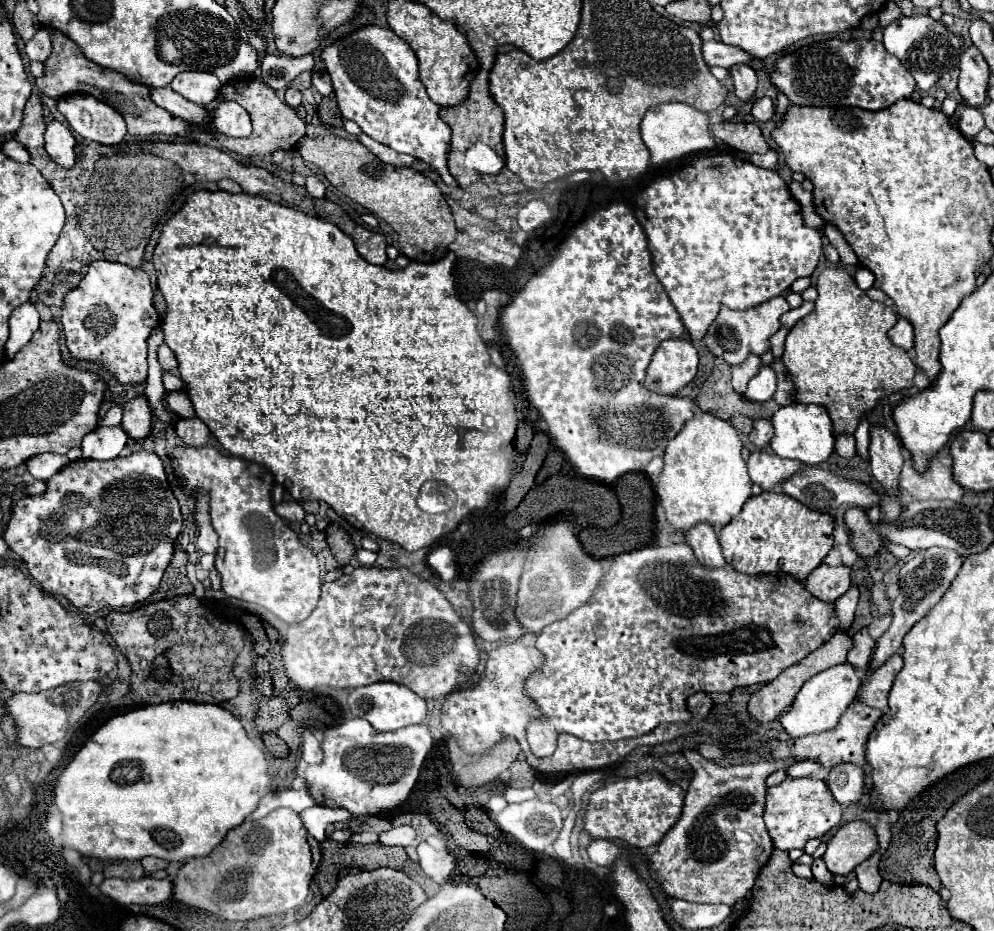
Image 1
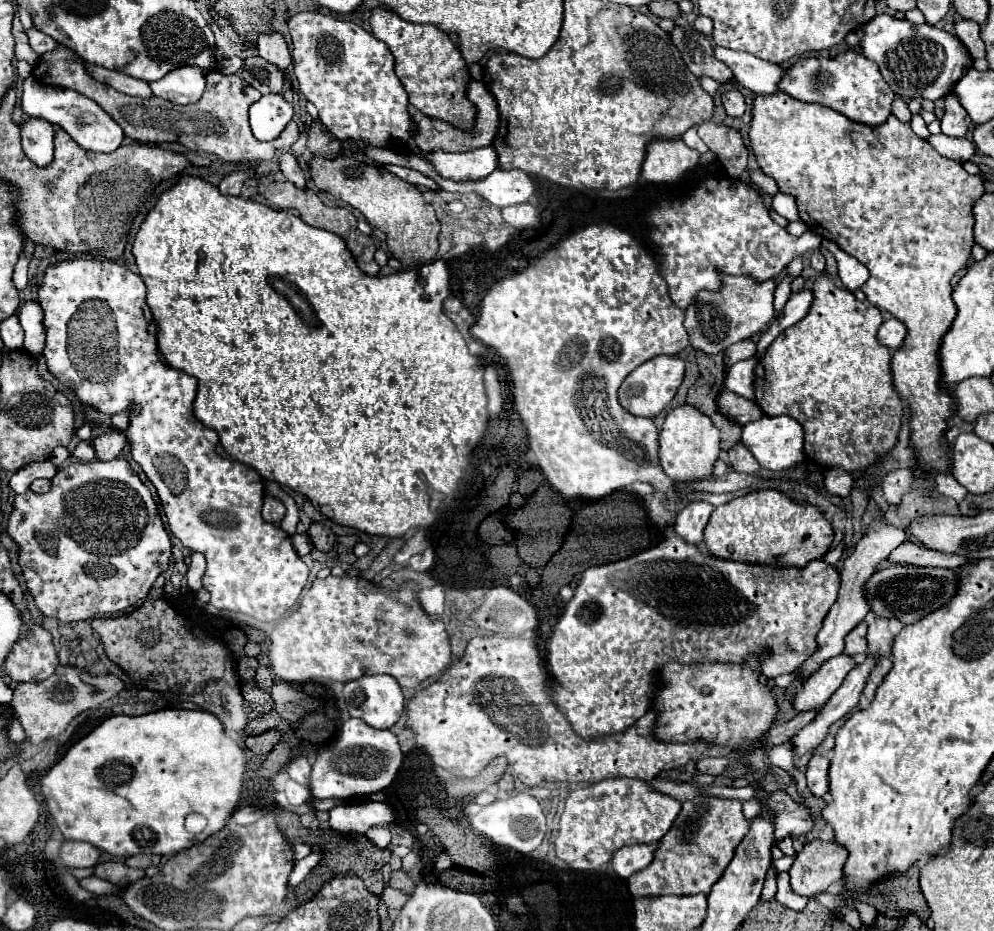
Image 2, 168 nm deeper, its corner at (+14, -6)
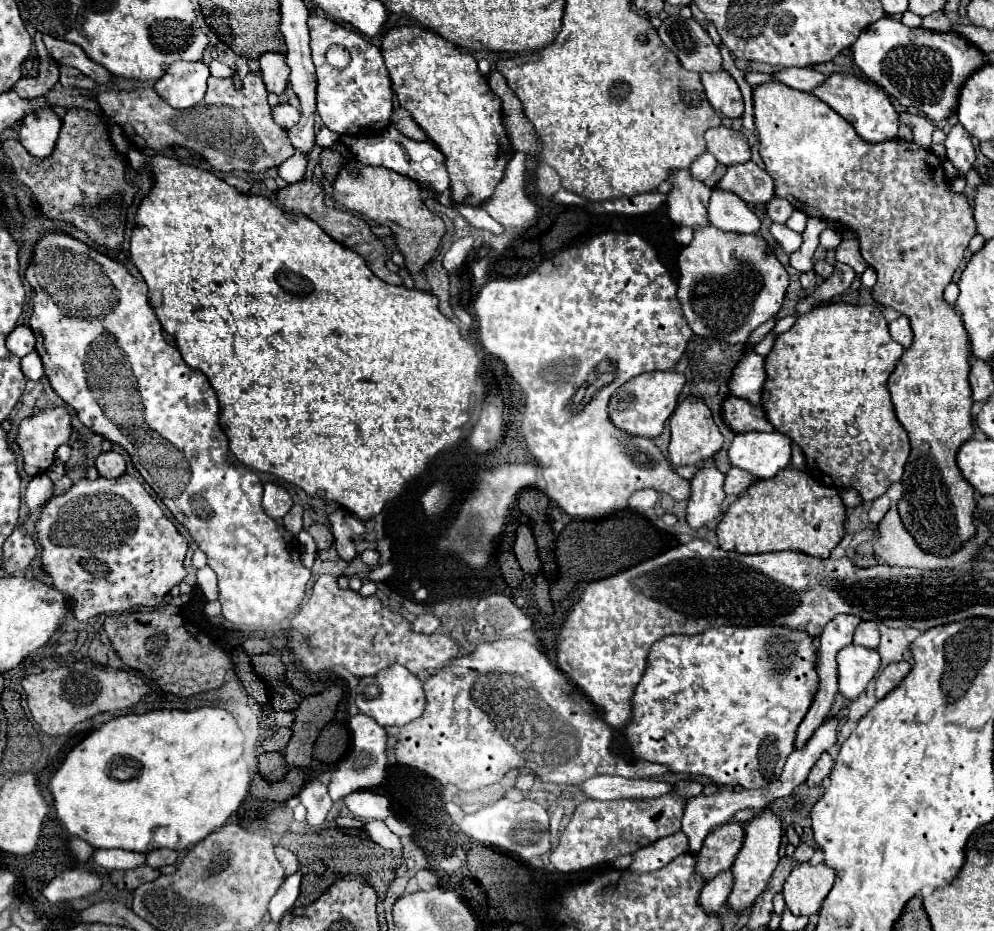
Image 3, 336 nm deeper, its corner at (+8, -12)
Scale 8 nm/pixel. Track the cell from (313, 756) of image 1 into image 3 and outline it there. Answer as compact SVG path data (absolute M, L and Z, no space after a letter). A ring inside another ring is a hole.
M312 780L308 782L302 792L298 794L298 800L306 806L308 810L308 816L306 816L306 822L310 826L320 826L326 816L328 816L328 810L332 808L332 800L328 796L328 788L318 782L318 780Z

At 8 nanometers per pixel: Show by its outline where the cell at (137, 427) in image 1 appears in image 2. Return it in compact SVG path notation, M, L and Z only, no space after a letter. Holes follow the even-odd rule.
M106 430L102 432L98 438L94 438L94 450L96 450L96 458L98 460L114 460L120 450L126 446L126 432L122 430Z

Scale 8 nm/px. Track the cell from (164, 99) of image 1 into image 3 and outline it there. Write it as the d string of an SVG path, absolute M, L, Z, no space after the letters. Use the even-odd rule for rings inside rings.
M48 34L44 36L44 44L46 44L46 50L48 50L50 58L54 58L56 64L78 68L84 76L92 78L98 84L106 84L106 82L112 80L110 72L104 70L102 66L98 66L96 62L92 62L80 46L64 42L64 40L56 40L56 38L48 36Z

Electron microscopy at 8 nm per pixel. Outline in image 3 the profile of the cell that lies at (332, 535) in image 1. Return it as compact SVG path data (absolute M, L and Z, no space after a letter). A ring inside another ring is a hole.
M312 524L310 528L306 528L306 532L314 538L318 550L328 550L332 546L332 542L334 542L330 528L324 526L324 524Z

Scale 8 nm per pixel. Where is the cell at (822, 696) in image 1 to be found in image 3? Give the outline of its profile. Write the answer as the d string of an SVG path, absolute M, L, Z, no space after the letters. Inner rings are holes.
M854 642L838 652L836 662L838 662L838 692L850 700L860 696L866 690L868 682L880 670L878 650Z

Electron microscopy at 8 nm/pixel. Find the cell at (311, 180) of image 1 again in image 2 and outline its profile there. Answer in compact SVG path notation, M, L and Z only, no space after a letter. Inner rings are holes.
M286 152L280 156L280 170L284 172L286 180L292 182L296 188L304 188L306 186L306 176L302 172L302 168L296 162L296 156L292 152Z

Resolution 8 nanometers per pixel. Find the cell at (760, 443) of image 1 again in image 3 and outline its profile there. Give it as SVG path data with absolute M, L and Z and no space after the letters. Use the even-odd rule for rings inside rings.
M730 468L724 482L726 494L742 494L752 482L756 482L756 476L748 476L748 472L740 472L740 468Z

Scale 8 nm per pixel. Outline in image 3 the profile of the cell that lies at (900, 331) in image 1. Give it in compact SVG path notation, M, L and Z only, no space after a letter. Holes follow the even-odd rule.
M900 316L894 322L890 322L890 334L894 336L894 340L898 344L908 348L912 344L912 336L914 336L912 328L910 328L910 320L906 316Z

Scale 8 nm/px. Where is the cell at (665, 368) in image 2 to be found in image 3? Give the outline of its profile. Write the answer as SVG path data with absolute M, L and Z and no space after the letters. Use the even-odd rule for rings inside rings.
M648 372L628 380L610 396L610 402L608 402L610 422L616 428L624 430L626 434L658 438L664 430L666 420L670 418L670 414L678 404L678 394L684 382L686 382L684 374L676 374L676 372Z

